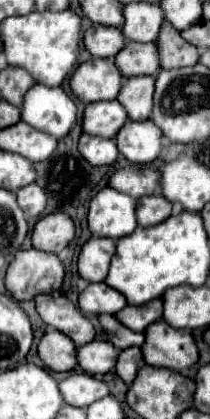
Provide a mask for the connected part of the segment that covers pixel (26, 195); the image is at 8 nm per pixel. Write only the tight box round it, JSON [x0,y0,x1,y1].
[16,183,46,217]

